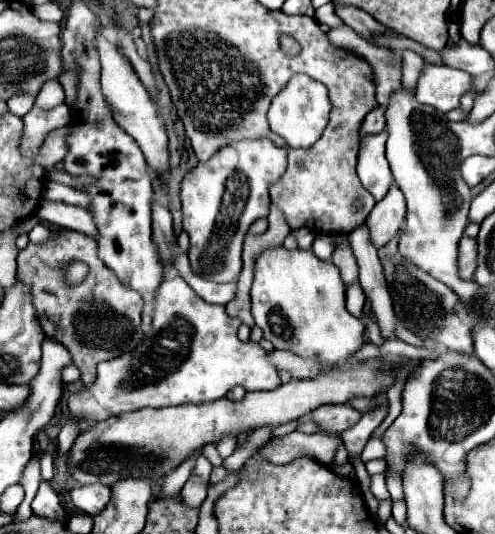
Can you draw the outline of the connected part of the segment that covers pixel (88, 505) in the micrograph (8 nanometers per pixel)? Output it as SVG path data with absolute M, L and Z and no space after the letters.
M90 484L70 490L70 500L76 506L76 510L86 512L90 516L96 516L104 506L110 502L112 490L104 484Z

